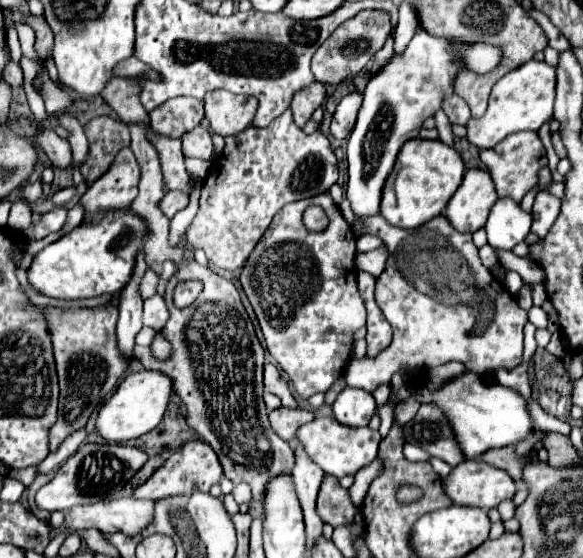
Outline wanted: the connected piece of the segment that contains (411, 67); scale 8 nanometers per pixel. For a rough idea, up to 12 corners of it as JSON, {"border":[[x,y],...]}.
{"border":[[422,26],[370,78],[348,142],[346,196],[378,214],[382,182],[462,70],[502,48]]}

